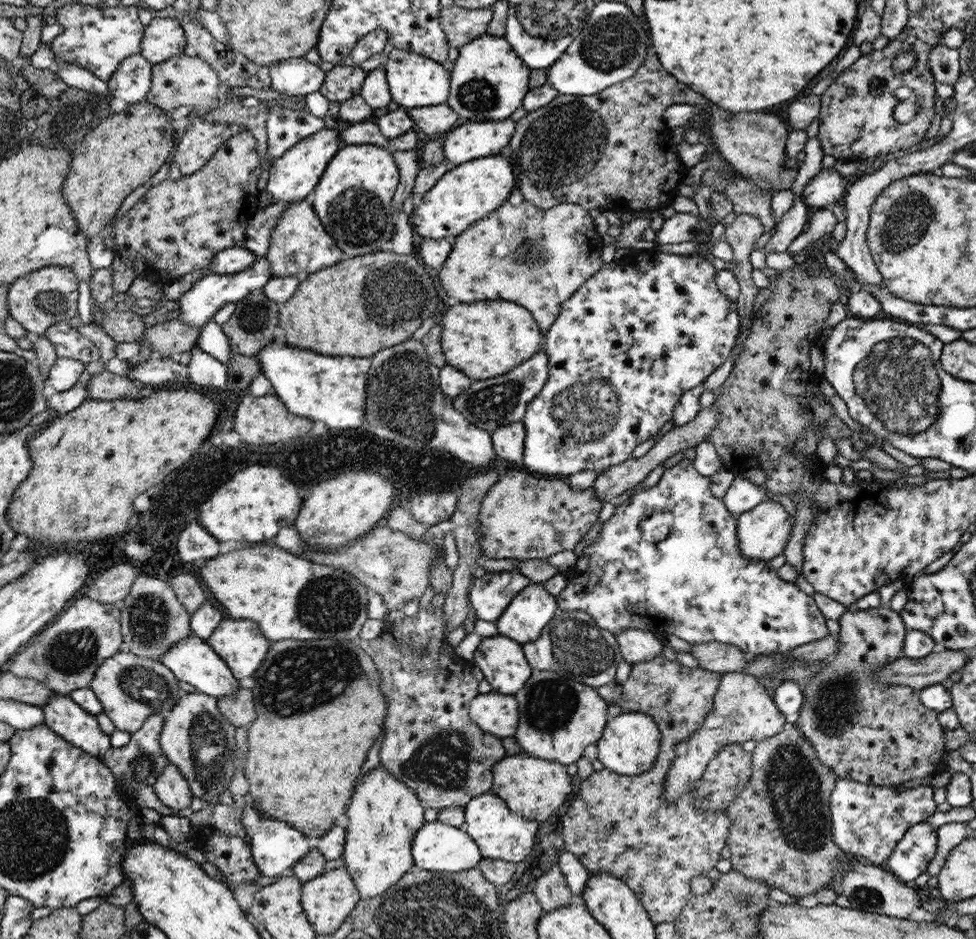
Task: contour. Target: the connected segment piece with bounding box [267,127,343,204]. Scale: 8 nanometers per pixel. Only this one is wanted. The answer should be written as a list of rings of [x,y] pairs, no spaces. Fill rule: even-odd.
[[[324,127],[315,134],[303,138],[292,146],[281,158],[275,160],[270,168],[270,178],[267,190],[276,202],[297,202],[302,199],[311,199],[313,192],[322,179],[327,165],[343,147],[343,138],[338,129]]]

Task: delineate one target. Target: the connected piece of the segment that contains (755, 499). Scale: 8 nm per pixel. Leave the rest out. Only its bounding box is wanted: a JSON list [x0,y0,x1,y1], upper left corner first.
[723,473,766,516]

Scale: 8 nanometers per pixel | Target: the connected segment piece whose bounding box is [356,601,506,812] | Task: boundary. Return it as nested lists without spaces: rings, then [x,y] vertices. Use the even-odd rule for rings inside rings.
[[[430,601],[416,612],[416,616],[406,615],[398,620],[398,624],[387,626],[386,633],[379,638],[356,641],[379,668],[382,690],[388,697],[379,763],[402,784],[406,784],[425,809],[434,808],[437,812],[450,807],[463,807],[479,794],[491,791],[493,766],[506,756],[502,739],[484,732],[468,717],[470,702],[479,695],[479,682],[464,668],[464,660],[446,654],[446,630],[443,607],[432,608]]]

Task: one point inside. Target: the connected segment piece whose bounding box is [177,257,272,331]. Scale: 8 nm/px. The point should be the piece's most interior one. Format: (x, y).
(201, 302)

